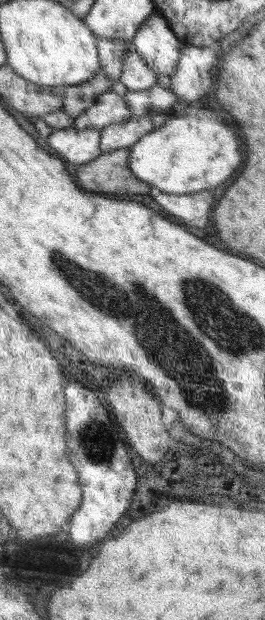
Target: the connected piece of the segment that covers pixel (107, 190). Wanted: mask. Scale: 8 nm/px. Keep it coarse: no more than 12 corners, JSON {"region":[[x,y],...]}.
{"region":[[129,148],[74,167],[97,194],[148,193],[132,174]]}

